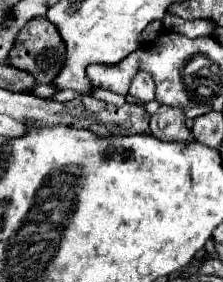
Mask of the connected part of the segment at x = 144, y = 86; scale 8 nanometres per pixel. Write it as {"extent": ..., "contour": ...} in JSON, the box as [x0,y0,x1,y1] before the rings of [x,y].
{"extent":[128,72,156,102],"contour":[[[140,72],[132,80],[132,86],[130,86],[128,94],[134,96],[134,98],[138,98],[138,100],[142,100],[142,102],[150,102],[150,100],[154,100],[154,90],[156,90],[156,86],[154,86],[152,76]]]}

